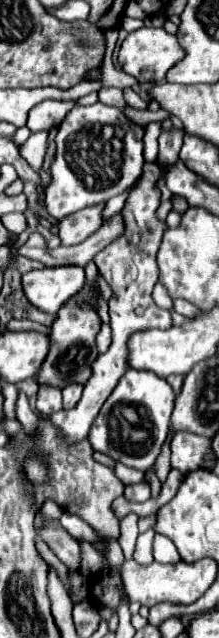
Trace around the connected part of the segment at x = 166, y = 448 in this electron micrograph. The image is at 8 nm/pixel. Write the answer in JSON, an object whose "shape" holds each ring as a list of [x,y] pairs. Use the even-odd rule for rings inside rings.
{"shape":[[[171,429],[169,430],[167,439],[165,443],[163,444],[163,447],[161,448],[161,453],[159,457],[157,458],[154,466],[156,469],[156,475],[163,484],[167,478],[167,475],[169,471],[171,470],[170,465],[170,456],[171,456],[171,441],[172,441],[173,435],[171,433]]]}

